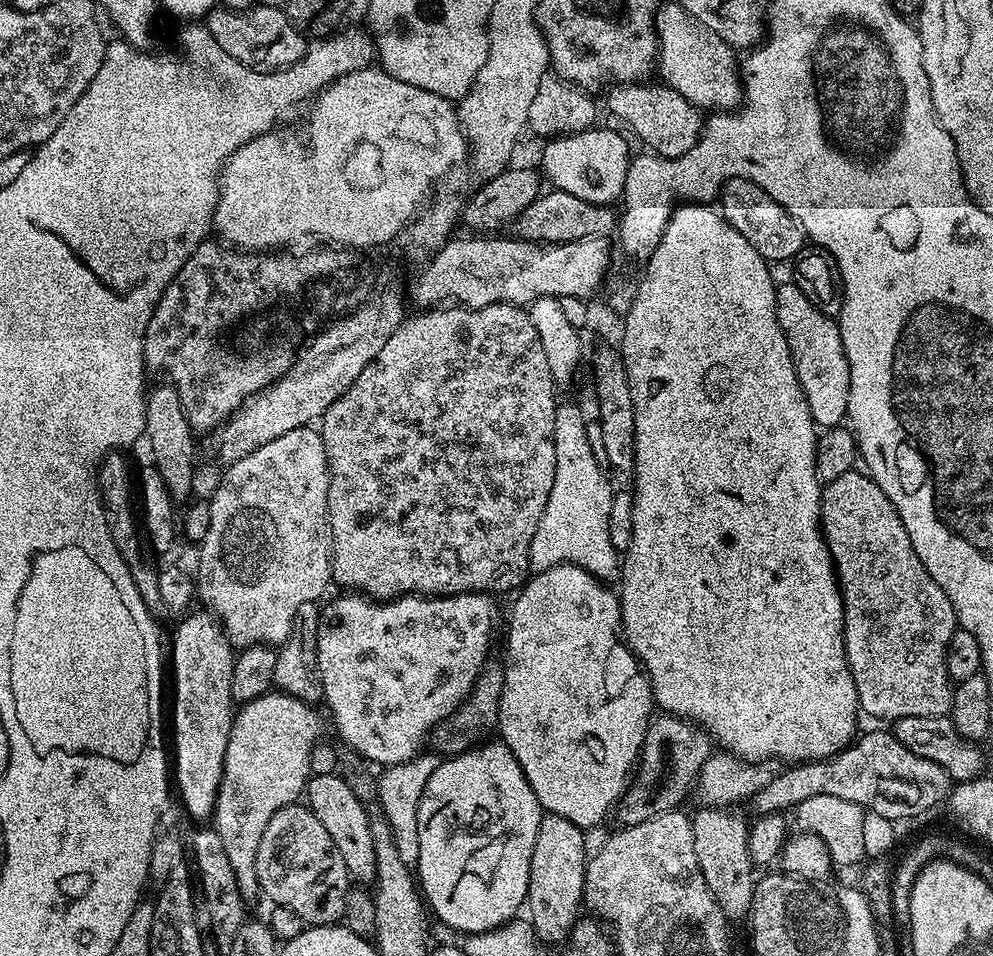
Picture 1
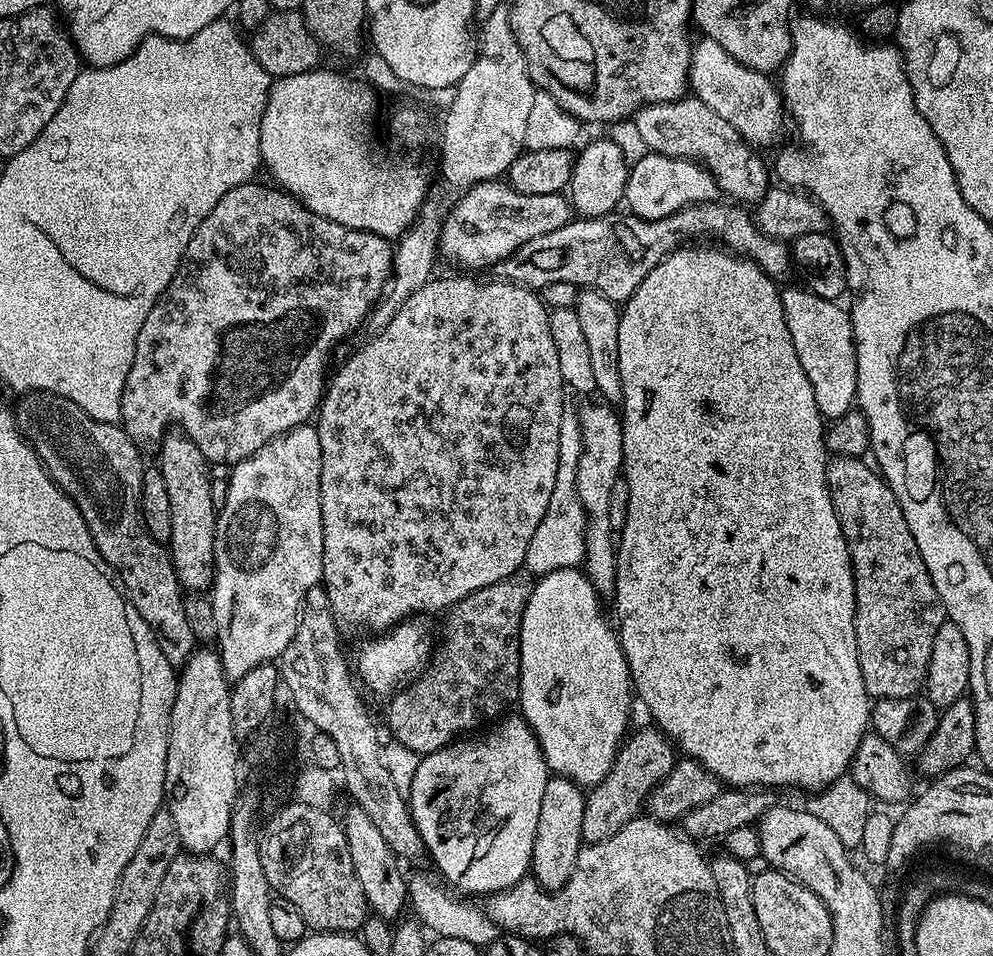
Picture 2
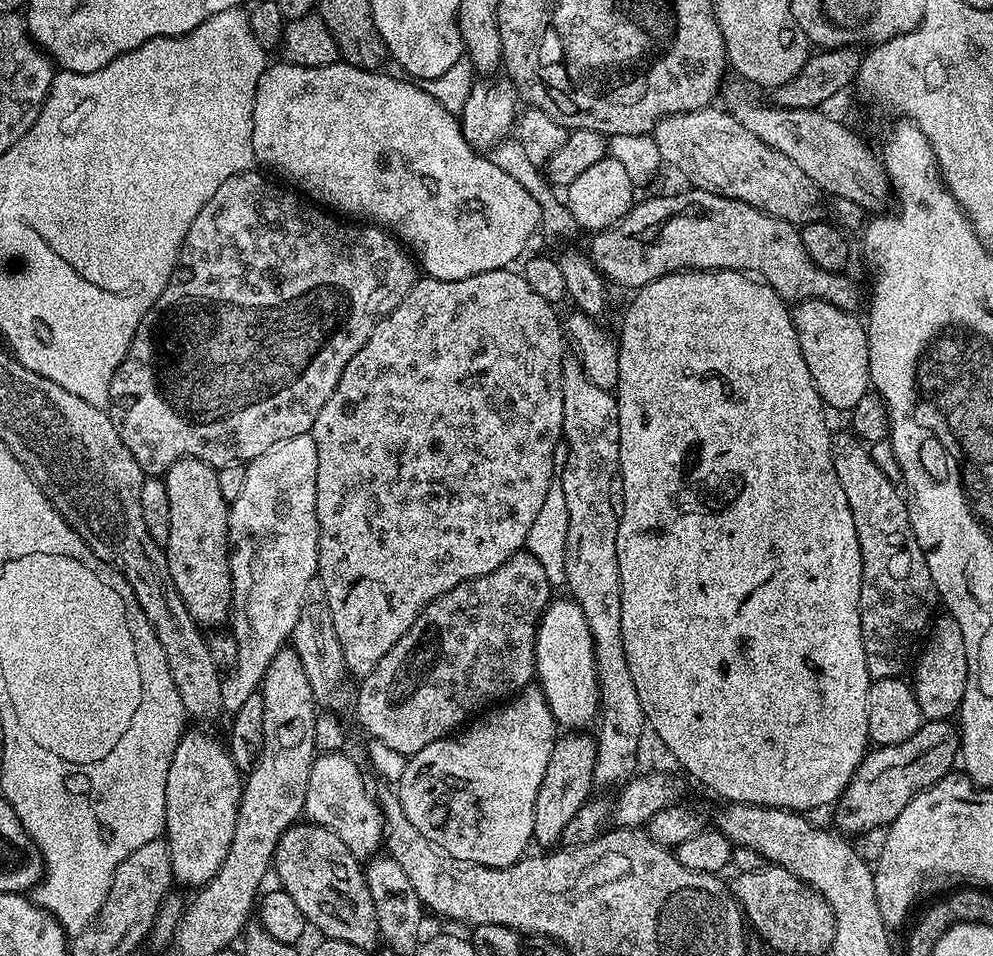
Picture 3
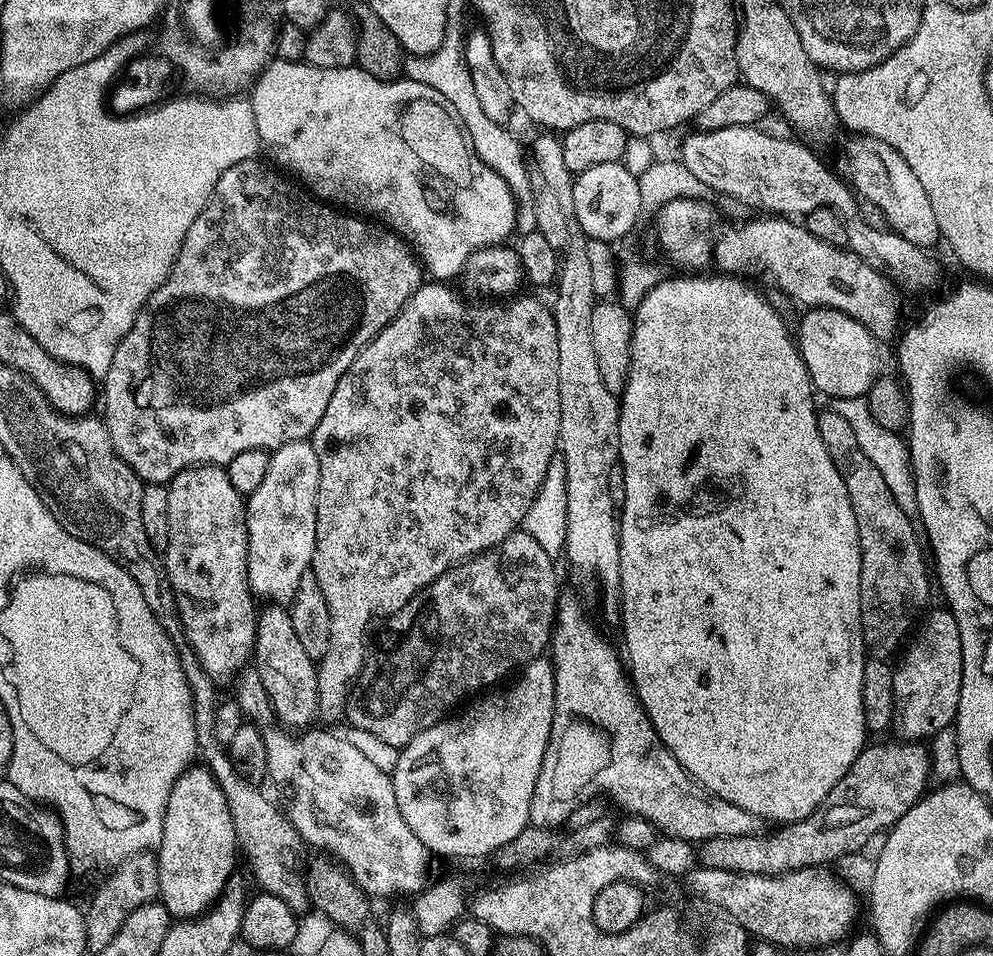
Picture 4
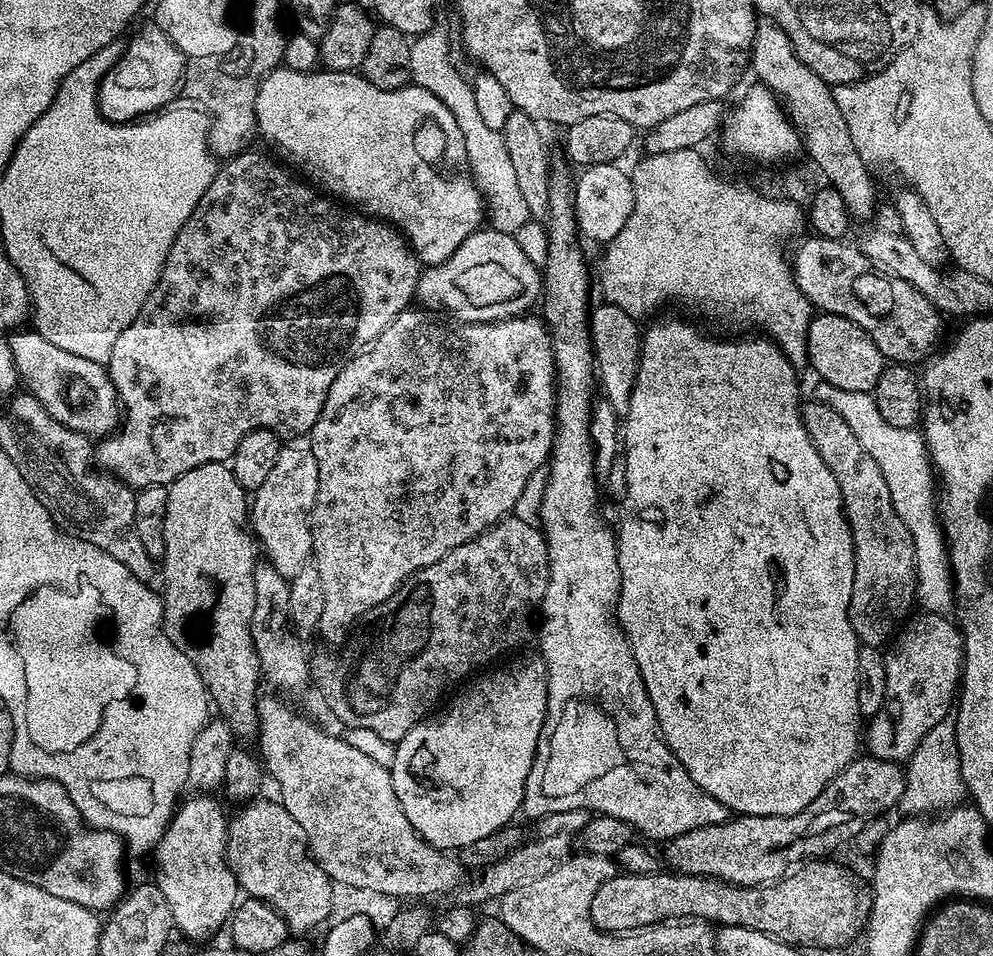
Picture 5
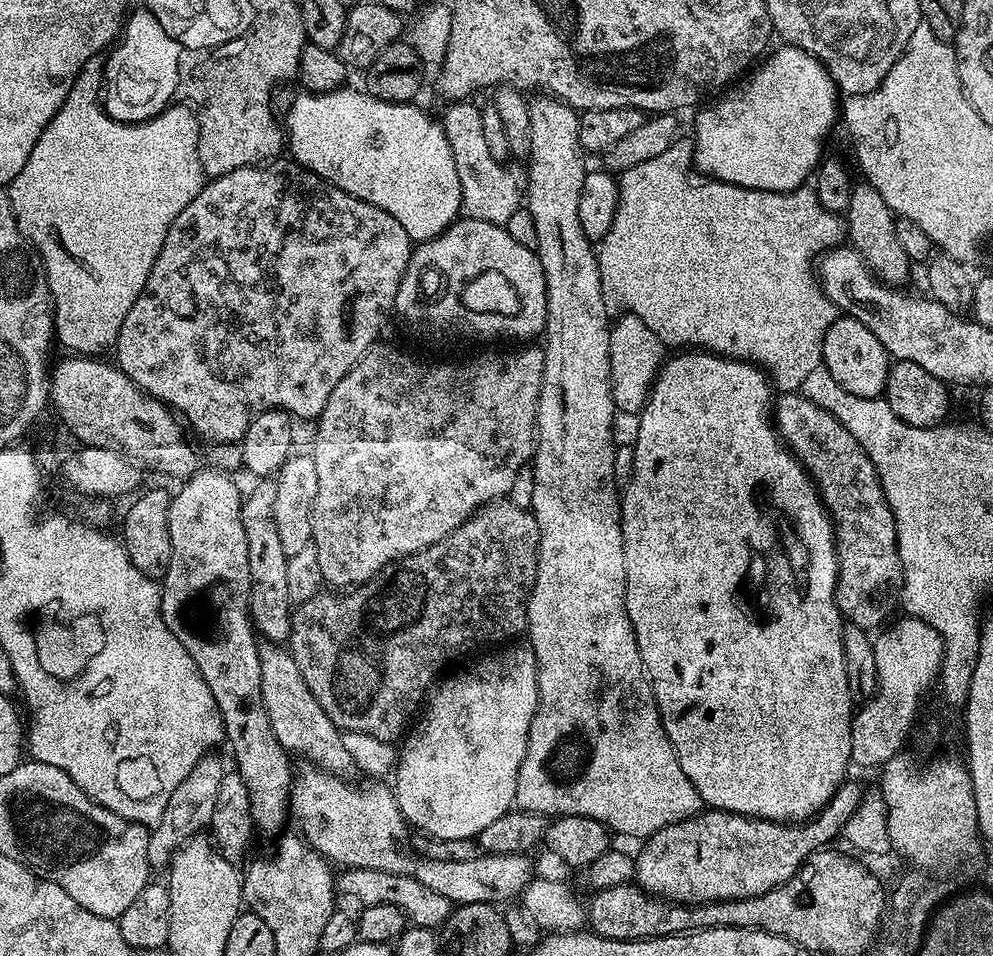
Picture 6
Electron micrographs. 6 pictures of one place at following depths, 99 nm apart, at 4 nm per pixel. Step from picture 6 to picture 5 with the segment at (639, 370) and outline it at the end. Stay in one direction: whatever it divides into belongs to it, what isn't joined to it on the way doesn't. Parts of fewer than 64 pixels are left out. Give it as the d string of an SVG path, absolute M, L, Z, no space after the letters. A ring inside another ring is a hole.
M607 302L593 307L590 312L590 327L592 330L592 352L596 355L596 374L598 388L603 399L622 418L628 412L628 399L636 381L636 364L640 361L640 342L642 328L633 317L626 314L618 306Z

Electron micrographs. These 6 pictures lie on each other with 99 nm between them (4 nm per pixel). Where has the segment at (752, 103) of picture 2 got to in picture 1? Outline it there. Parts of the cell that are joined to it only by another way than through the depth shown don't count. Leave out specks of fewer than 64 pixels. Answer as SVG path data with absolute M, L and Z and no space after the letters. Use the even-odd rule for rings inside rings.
M661 3L656 12L658 76L678 90L686 102L701 110L736 110L742 103L742 68L731 44L718 38L710 26L702 26L680 3Z

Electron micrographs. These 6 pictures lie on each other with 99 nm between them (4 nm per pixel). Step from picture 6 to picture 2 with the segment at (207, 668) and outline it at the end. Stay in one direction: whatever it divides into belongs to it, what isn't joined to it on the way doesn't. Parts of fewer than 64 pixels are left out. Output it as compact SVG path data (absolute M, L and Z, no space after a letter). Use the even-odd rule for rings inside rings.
M179 430L165 432L158 445L158 467L166 482L170 497L170 555L181 589L192 594L204 594L212 587L214 578L214 538L216 537L216 510L210 496L213 473L208 473L210 462L194 446L187 434Z

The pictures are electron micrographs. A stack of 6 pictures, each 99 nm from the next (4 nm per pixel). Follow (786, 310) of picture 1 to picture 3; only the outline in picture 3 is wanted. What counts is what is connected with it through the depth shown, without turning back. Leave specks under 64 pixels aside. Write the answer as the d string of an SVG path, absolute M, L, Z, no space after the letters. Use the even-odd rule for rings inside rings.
M802 300L791 309L792 321L798 334L798 342L802 350L802 358L806 358L806 366L810 370L810 378L814 378L814 386L820 399L829 409L844 408L851 410L870 390L870 350L868 349L868 329L859 315L842 310L825 300Z

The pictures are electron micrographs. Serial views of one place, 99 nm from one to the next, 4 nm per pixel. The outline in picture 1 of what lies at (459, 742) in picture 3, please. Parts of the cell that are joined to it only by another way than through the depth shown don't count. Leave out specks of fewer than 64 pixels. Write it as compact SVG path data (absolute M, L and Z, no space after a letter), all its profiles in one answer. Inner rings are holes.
M492 742L441 759L420 799L418 883L435 919L461 934L490 932L521 915L528 899L530 858L542 815L518 758L514 758L507 744L488 743Z

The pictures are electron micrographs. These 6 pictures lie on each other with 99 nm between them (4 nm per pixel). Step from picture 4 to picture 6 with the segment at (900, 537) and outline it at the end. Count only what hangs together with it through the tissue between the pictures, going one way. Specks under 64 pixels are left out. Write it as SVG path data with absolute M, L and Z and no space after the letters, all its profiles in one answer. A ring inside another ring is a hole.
M781 392L775 397L774 423L776 431L780 433L780 439L784 441L784 447L799 460L800 465L812 477L812 482L816 485L816 491L820 493L820 501L824 503L824 509L828 511L828 516L832 519L832 527L836 534L836 561L840 567L840 575L836 577L836 604L840 607L841 616L844 617L847 623L858 626L859 628L873 630L872 628L877 627L876 629L879 629L881 627L879 624L891 614L892 607L897 607L900 586L904 582L904 575L902 574L900 555L898 554L896 519L886 502L886 494L880 485L880 475L876 473L874 462L870 462L866 450L862 450L858 438L854 438L854 434L850 434L850 430L846 430L846 426L842 426L842 422L838 422L838 418L834 418L834 414L830 414L830 410L822 410L822 406L814 406L814 402L810 402L810 398L806 398L800 392Z

